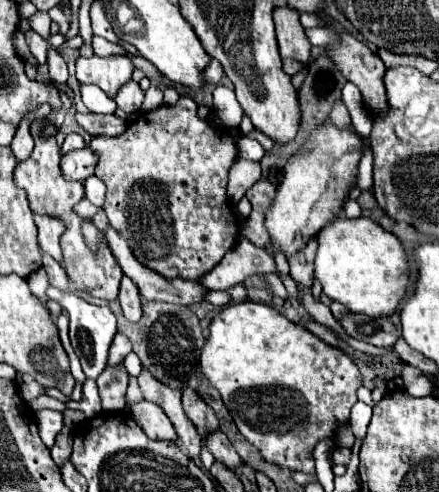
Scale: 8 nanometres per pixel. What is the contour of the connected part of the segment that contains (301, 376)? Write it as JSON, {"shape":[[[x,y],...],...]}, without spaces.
{"shape":[[[252,301],[226,305],[212,319],[200,365],[210,385],[220,391],[222,401],[244,439],[258,447],[266,461],[304,473],[314,473],[314,445],[324,437],[334,437],[336,431],[348,423],[350,409],[358,401],[356,389],[362,385],[358,367],[344,351],[330,347],[302,325],[288,321],[270,305]]]}

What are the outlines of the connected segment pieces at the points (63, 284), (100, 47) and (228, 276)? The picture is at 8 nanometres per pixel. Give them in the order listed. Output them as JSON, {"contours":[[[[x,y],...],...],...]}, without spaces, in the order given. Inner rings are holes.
{"contours":[[[[43,253],[42,265],[48,275],[49,284],[51,286],[58,287],[62,289],[62,291],[67,291],[68,288],[70,288],[69,279],[65,270],[56,260]]],[[[94,37],[92,45],[94,45],[94,53],[100,55],[100,57],[106,57],[106,55],[128,55],[124,47],[120,47],[118,43],[108,43],[102,37]]],[[[240,237],[238,245],[224,255],[224,259],[206,275],[202,275],[198,281],[208,289],[208,291],[224,291],[228,287],[234,287],[242,283],[250,275],[258,273],[276,273],[284,283],[289,298],[298,300],[298,290],[296,283],[290,275],[283,276],[278,269],[274,259],[262,249],[254,247],[250,241]]]]}

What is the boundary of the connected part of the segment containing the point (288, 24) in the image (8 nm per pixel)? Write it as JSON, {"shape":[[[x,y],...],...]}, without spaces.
{"shape":[[[292,7],[274,9],[274,23],[276,23],[276,39],[280,45],[282,59],[308,61],[312,45],[304,35],[304,27],[300,25],[298,11],[294,11]]]}

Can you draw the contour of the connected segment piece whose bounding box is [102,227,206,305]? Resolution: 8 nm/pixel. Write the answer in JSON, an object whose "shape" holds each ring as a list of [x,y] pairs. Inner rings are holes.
{"shape":[[[106,227],[102,231],[102,239],[110,247],[112,255],[116,257],[122,273],[138,285],[142,299],[146,301],[158,299],[166,303],[178,303],[178,305],[192,305],[202,301],[206,289],[200,283],[184,281],[184,279],[166,279],[160,277],[156,271],[142,267],[142,263],[134,259],[134,253],[130,251],[126,239],[122,239],[122,235],[114,231],[114,227]]]}

